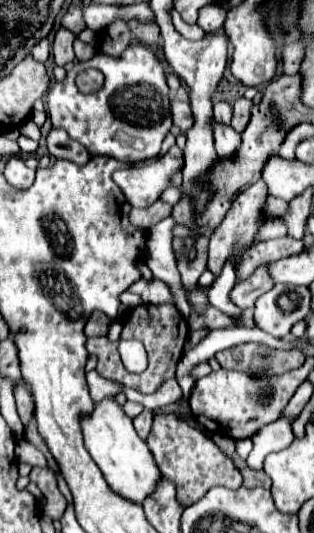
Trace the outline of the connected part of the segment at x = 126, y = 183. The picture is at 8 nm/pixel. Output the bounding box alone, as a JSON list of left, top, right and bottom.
[112,146,182,208]

